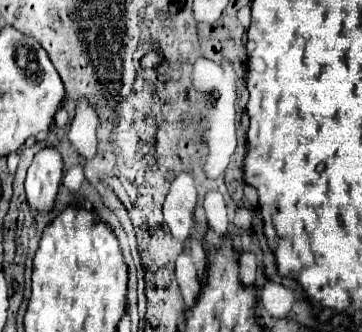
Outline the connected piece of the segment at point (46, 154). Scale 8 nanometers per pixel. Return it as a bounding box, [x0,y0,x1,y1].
[26,146,62,212]

